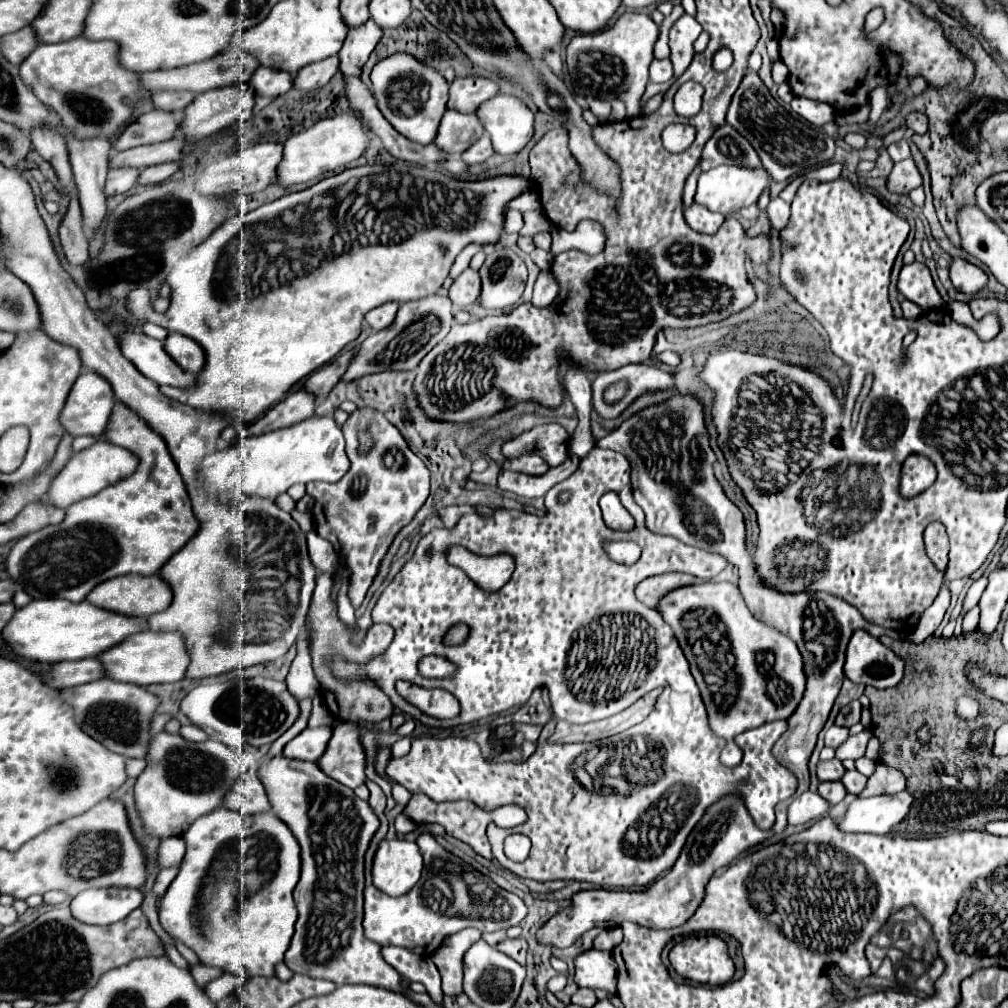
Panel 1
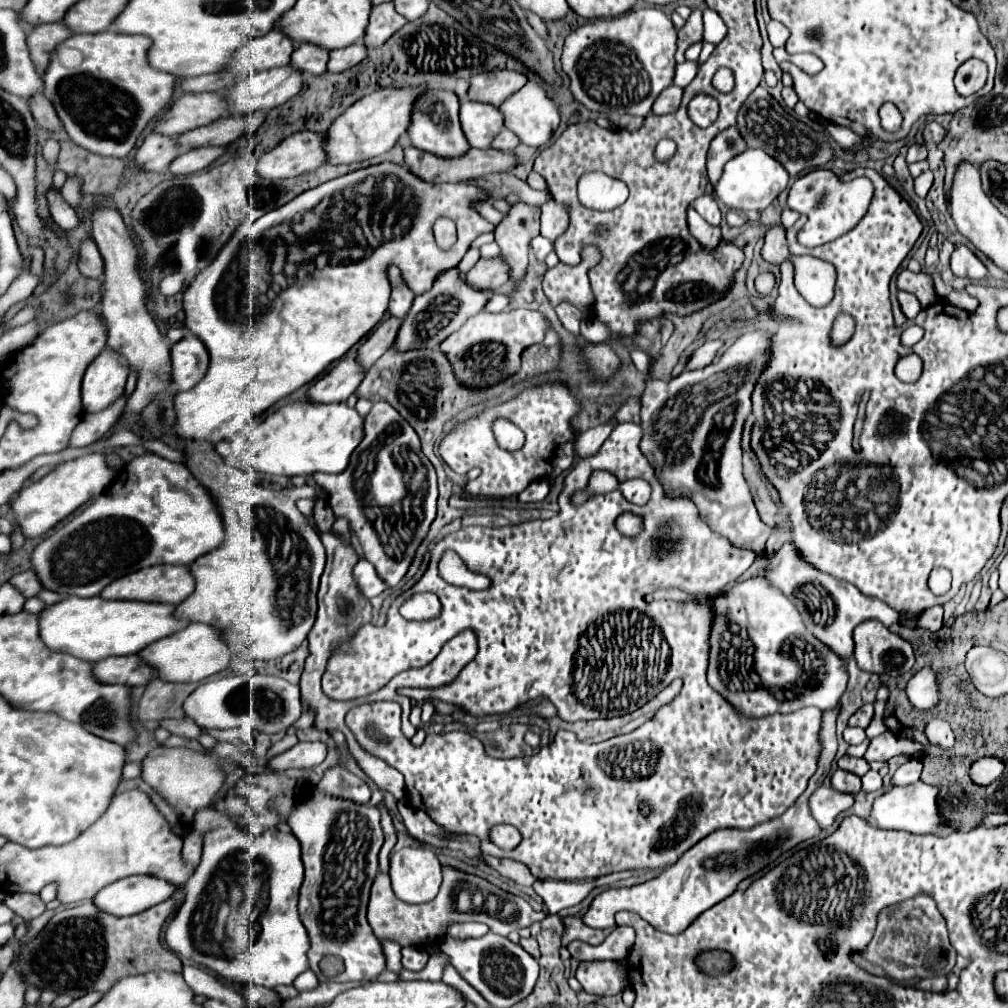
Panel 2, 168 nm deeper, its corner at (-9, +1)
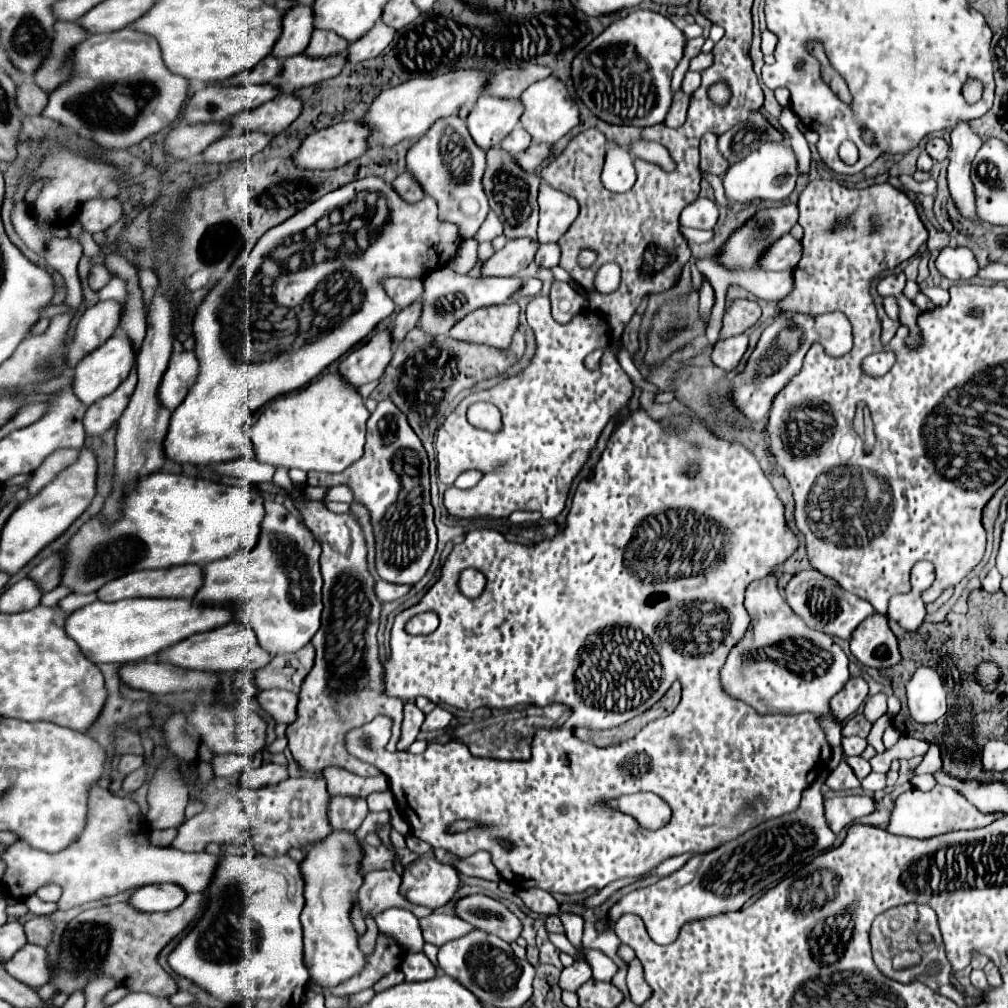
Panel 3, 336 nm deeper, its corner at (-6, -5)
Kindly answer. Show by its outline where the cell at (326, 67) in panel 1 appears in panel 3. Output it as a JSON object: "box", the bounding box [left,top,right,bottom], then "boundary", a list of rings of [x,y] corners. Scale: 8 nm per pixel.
{"box":[347,19,393,63],"boundary":[[[381,19],[375,23],[375,27],[365,33],[361,39],[357,39],[355,43],[351,43],[347,47],[347,55],[349,55],[349,63],[361,63],[367,59],[377,57],[393,39],[393,29],[387,27]]]}

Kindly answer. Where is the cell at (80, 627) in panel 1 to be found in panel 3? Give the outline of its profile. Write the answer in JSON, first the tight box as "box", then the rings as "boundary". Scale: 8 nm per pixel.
{"box":[65,599,231,663],"boundary":[[[123,599],[115,603],[95,601],[65,619],[65,633],[81,647],[81,653],[93,663],[131,663],[143,661],[173,643],[221,627],[231,621],[225,607],[201,607],[187,599]]]}

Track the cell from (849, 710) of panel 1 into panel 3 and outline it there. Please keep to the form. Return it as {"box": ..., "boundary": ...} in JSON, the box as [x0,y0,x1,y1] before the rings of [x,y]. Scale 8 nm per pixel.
{"box":[843,715,871,737],"boundary":[[[855,715],[853,719],[847,721],[847,725],[843,727],[843,735],[859,735],[859,737],[867,737],[871,731],[871,723],[863,717],[863,715]]]}

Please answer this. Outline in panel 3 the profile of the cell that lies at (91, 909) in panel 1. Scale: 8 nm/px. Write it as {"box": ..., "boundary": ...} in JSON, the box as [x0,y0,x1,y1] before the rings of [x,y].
{"box":[127,883,185,913],"boundary":[[[171,883],[163,885],[145,885],[135,889],[127,903],[143,913],[155,913],[155,911],[171,911],[179,907],[185,899],[185,891],[181,887],[175,887]]]}

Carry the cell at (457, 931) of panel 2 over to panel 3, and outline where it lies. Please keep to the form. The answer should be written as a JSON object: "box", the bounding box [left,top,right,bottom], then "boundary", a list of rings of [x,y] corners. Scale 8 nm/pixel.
{"box":[419,913,475,947],"boundary":[[[433,913],[429,917],[423,917],[419,919],[419,925],[421,925],[424,941],[437,947],[457,937],[463,937],[467,931],[475,929],[463,919],[457,919],[455,915],[445,915],[445,913]]]}

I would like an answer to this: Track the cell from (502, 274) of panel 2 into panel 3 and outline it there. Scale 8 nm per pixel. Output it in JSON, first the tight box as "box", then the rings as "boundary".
{"box":[481,239,537,277],"boundary":[[[529,239],[507,241],[501,251],[481,263],[483,277],[513,277],[525,269],[535,255],[537,243]]]}

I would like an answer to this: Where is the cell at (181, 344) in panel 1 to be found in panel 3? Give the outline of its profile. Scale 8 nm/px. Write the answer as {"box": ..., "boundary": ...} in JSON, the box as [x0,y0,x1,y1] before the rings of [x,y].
{"box":[159,351,199,411],"boundary":[[[193,351],[173,353],[169,367],[163,375],[163,381],[159,385],[161,403],[173,411],[193,387],[197,375],[199,375],[199,363]]]}

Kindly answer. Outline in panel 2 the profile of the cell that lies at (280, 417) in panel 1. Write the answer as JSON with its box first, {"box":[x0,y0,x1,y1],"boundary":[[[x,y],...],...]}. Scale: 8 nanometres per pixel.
{"box":[306,355,366,403],"boundary":[[[346,355],[334,365],[330,371],[326,371],[306,393],[310,401],[316,403],[336,403],[346,401],[362,383],[366,375],[366,369],[356,361],[356,357]]]}

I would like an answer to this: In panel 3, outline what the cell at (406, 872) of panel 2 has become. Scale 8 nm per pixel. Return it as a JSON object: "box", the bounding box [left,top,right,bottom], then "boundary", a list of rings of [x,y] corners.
{"box":[401,855,459,909],"boundary":[[[423,855],[403,867],[401,895],[411,903],[439,909],[453,901],[459,875],[451,865],[439,863],[433,855]]]}

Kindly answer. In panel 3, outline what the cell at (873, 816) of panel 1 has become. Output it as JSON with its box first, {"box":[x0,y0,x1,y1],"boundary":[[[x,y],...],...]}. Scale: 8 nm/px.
{"box":[887,785,995,839],"boundary":[[[935,785],[931,791],[909,789],[909,791],[901,793],[895,799],[895,805],[891,809],[887,831],[893,833],[893,835],[905,835],[905,837],[915,837],[915,839],[931,839],[931,837],[945,835],[945,833],[951,833],[951,831],[985,827],[993,819],[995,819],[993,815],[983,815],[959,791],[955,791],[951,787],[945,787],[945,785]]]}

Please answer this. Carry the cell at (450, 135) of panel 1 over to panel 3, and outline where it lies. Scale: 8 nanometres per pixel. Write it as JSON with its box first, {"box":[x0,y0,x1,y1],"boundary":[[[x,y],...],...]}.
{"box":[467,95,523,151],"boundary":[[[481,95],[467,117],[467,129],[473,141],[487,151],[499,145],[511,133],[511,129],[519,123],[521,113],[523,109],[517,101]]]}

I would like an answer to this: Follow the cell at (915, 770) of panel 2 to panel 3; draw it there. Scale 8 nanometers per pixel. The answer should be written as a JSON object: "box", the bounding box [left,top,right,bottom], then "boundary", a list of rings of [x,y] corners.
{"box":[913,745,941,777],"boundary":[[[931,745],[925,759],[913,769],[913,777],[915,775],[923,775],[923,773],[935,773],[941,769],[941,755],[939,755],[939,747]]]}

